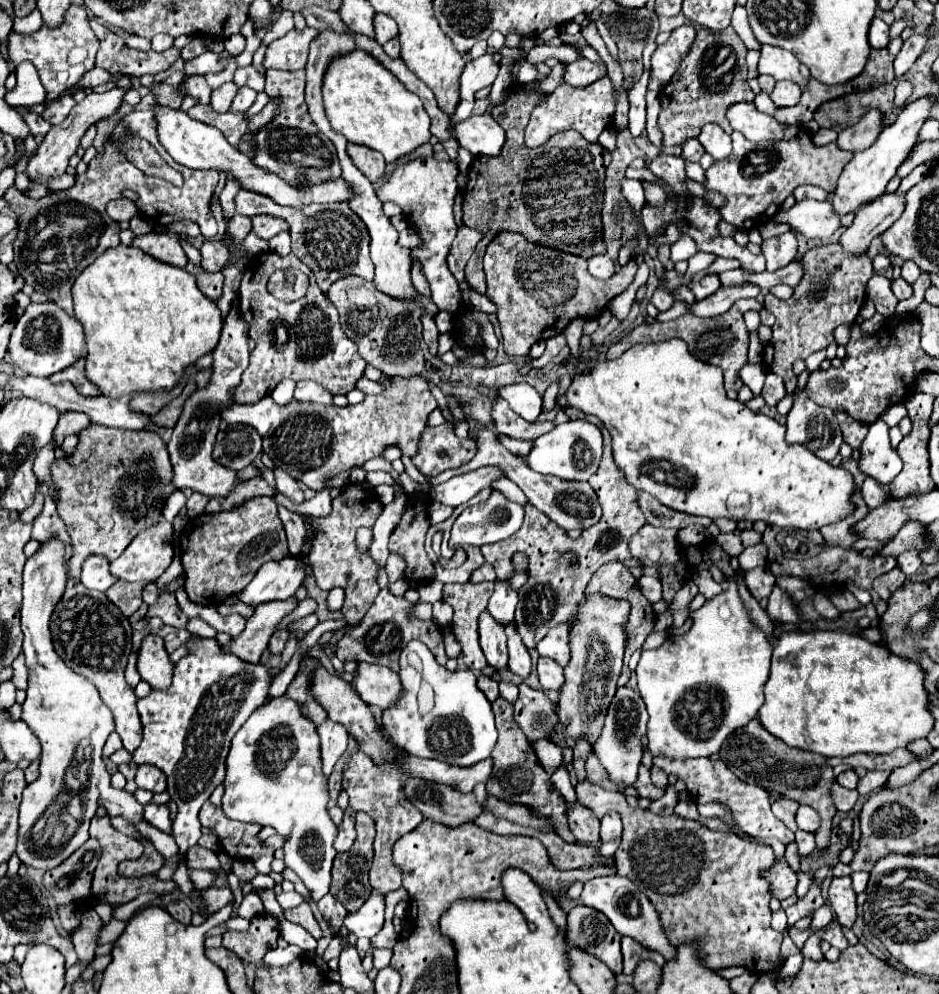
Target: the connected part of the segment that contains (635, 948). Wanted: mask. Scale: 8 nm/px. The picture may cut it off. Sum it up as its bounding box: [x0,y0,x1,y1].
[621,937,665,975]

